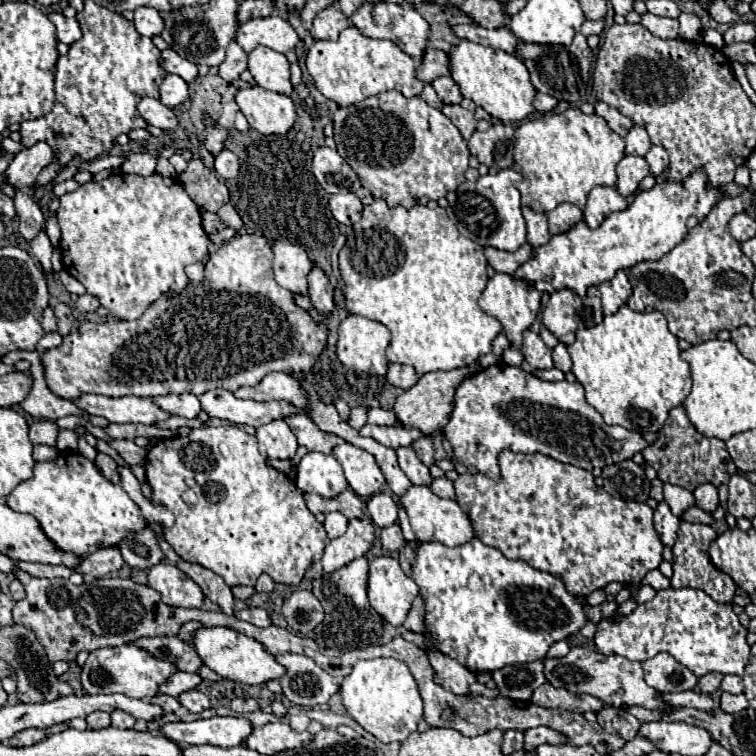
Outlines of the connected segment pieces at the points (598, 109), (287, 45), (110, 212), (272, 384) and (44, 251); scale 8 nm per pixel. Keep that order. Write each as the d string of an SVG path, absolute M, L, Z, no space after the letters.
M597 102L595 104L595 114L597 116L601 116L601 118L605 118L607 120L607 124L611 126L611 130L615 130L619 136L627 136L627 132L633 128L633 122L627 118L627 116L623 116L619 110L615 110L615 108L611 108L611 106L607 106L607 104L603 104L603 102Z
M273 14L269 18L253 18L241 24L235 40L245 52L255 50L257 46L267 46L275 52L285 54L295 48L299 38L287 20Z
M111 174L105 180L97 180L97 182L93 180L93 182L83 184L77 192L69 192L69 194L61 196L59 200L61 200L61 208L57 212L57 220L59 220L59 228L61 228L61 246L59 248L61 248L61 256L63 256L63 266L73 278L77 278L85 286L87 294L95 296L101 302L101 306L105 306L109 310L111 318L117 318L117 320L137 320L137 318L141 318L143 312L149 308L149 304L159 300L163 294L169 294L169 292L179 294L189 284L189 278L185 276L185 266L187 264L207 260L209 236L201 228L201 212L199 212L197 204L187 196L187 192L181 188L181 184L175 178L165 178L165 176L159 176L159 174L151 174L147 178L135 176L135 174Z
M269 372L255 386L243 386L233 392L237 398L251 398L257 402L269 400L293 400L293 404L307 404L309 398L299 382L285 372Z
M39 232L37 238L31 242L31 252L33 256L41 262L43 270L47 274L53 274L53 268L51 268L51 254L53 254L53 248L51 248L51 242L47 238L45 232Z

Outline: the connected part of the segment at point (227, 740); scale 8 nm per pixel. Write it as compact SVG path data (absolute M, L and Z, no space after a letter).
M237 716L237 718L207 718L207 720L195 720L195 722L175 722L161 726L161 732L169 736L173 742L181 746L201 746L201 744L213 744L221 748L231 748L243 744L253 726L249 720Z

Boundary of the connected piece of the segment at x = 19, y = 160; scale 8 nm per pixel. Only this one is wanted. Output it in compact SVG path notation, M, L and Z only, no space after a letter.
M37 142L31 148L23 148L19 154L13 156L11 164L5 170L7 184L13 188L29 188L35 184L39 172L53 162L53 148L45 142Z

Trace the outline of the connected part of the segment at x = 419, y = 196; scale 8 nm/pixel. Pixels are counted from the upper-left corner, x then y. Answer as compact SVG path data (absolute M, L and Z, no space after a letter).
M383 92L365 98L333 116L337 152L357 172L361 184L373 198L385 200L391 208L427 204L465 182L469 148L453 122L419 96L405 98L399 92Z

